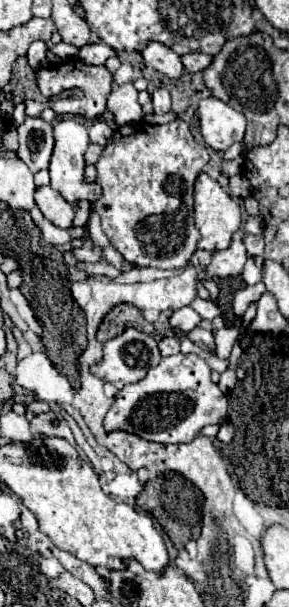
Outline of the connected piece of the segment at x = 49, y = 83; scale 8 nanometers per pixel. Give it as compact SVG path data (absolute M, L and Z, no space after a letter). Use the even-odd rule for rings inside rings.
M70 60L70 62L62 62L54 68L40 68L36 72L38 78L38 86L40 86L40 94L44 96L44 100L38 102L26 102L28 114L40 114L44 108L52 108L56 114L78 114L84 118L98 118L104 110L106 110L106 100L110 96L110 88L112 88L112 72L106 66L88 66L82 60ZM64 90L80 90L82 98L80 100L64 100L64 98L54 98L58 94L62 94Z

